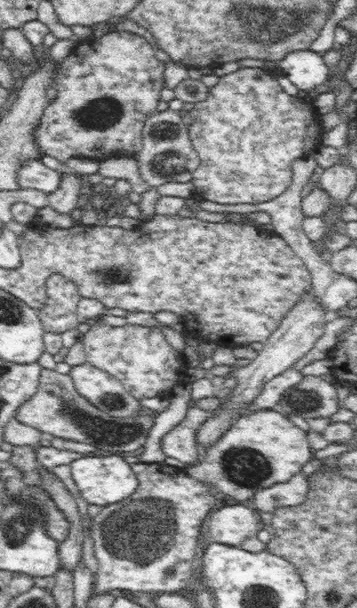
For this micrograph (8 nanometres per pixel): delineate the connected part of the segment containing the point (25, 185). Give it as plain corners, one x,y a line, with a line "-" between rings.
40,158
24,160
17,171
16,189
36,189
52,193
61,186
61,174
45,166

